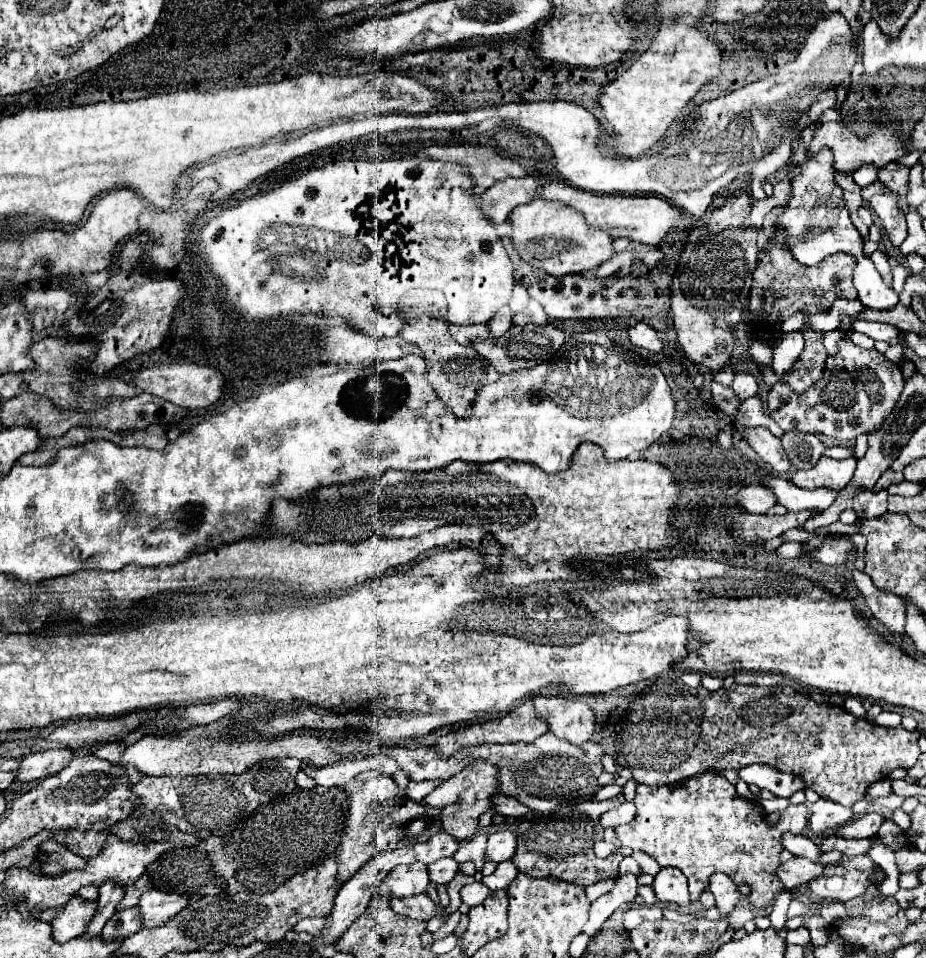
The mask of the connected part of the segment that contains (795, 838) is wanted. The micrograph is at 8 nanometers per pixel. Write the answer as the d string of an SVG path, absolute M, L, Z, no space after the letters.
M786 835L784 839L782 839L782 845L790 851L790 853L794 853L796 857L806 857L806 859L810 859L810 861L818 861L820 857L822 857L822 851L818 849L818 845L810 839L810 837L806 837L806 835Z

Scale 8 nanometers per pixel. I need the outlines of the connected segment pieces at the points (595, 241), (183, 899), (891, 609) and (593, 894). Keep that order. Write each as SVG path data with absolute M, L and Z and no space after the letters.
M534 199L528 205L518 205L512 211L510 219L514 223L512 241L514 247L520 251L522 259L538 269L544 269L554 277L596 269L614 253L614 239L606 235L606 231L586 225L582 213L570 209L568 205L562 205L560 201Z
M152 889L142 895L138 907L144 919L144 927L160 927L174 919L190 901L190 895L166 893L160 889Z
M856 553L850 555L850 559L846 561L846 567L852 571L852 577L854 577L858 589L862 591L862 595L866 597L866 603L868 603L872 615L880 623L884 623L894 635L904 635L906 605L904 605L902 597L896 593L874 587L872 579L866 573L854 569L854 559L856 559Z
M606 879L606 881L600 881L600 883L592 885L592 887L586 887L586 895L588 895L588 899L594 901L596 897L608 893L608 891L614 887L614 883L616 883L616 879Z

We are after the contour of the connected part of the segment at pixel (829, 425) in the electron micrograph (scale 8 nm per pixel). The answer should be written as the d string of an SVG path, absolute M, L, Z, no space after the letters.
M850 339L840 341L840 351L834 357L828 357L824 365L824 375L818 383L814 383L806 393L796 395L786 383L778 383L770 393L768 393L768 413L770 417L784 429L784 431L806 431L806 433L822 433L830 439L838 441L854 441L858 435L874 433L880 429L882 421L892 413L894 405L898 403L898 397L904 389L904 375L900 367L888 359L884 359L882 353L876 349L860 349L856 347Z

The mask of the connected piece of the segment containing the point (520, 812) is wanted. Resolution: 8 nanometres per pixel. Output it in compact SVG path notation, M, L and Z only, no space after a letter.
M494 797L494 807L498 807L498 811L506 817L516 817L516 819L526 819L532 811L526 809L526 805L522 805L520 801L514 801L514 797Z

